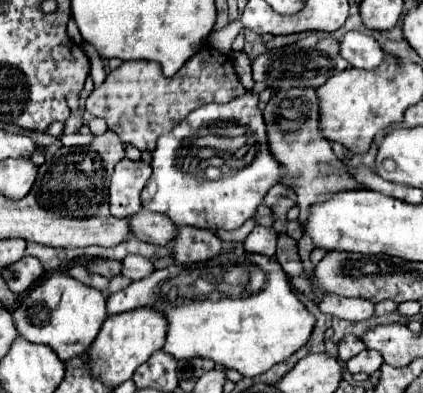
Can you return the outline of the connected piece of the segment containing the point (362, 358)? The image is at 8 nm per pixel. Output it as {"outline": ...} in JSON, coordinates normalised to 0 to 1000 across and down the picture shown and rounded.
{"outline":[[[856,891],[846,906],[827,911],[818,921],[818,936],[842,952],[842,947],[865,947],[865,952],[879,952],[889,941],[898,941],[898,931],[908,926],[908,911],[903,901],[884,896],[884,891]]]}

